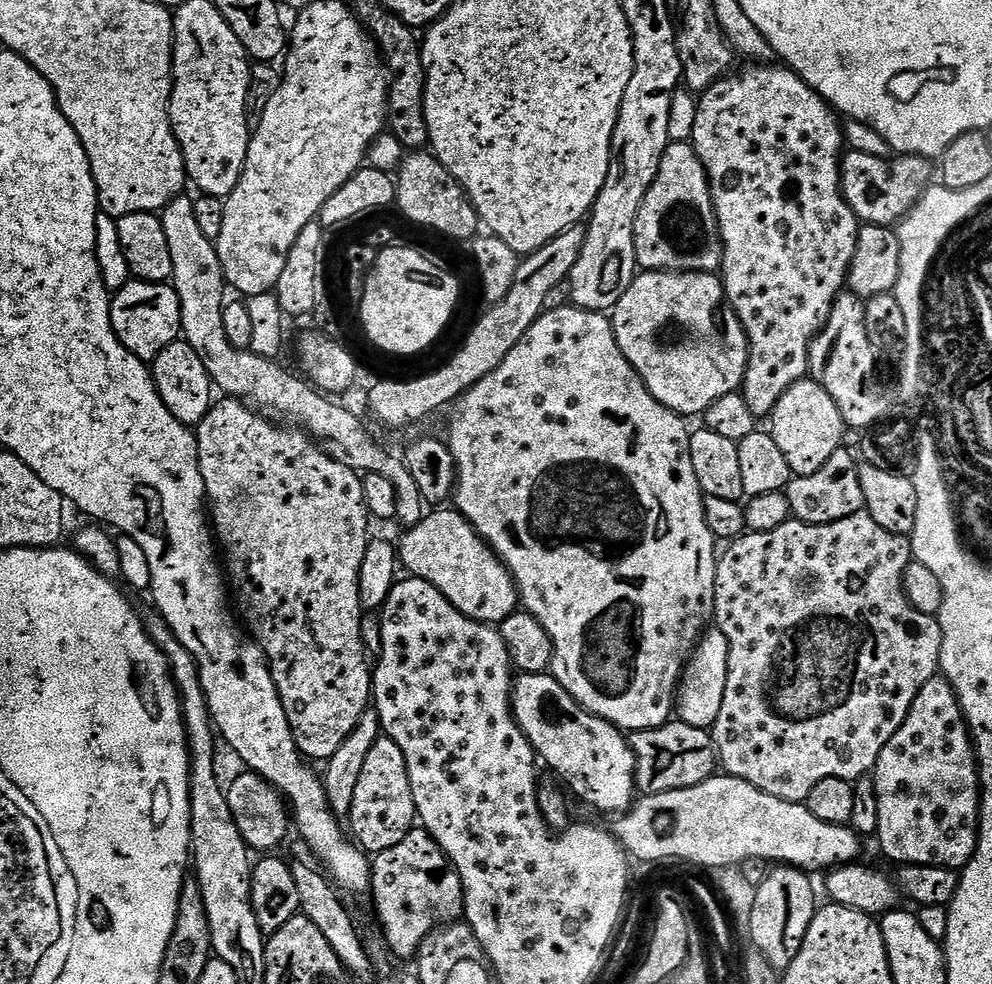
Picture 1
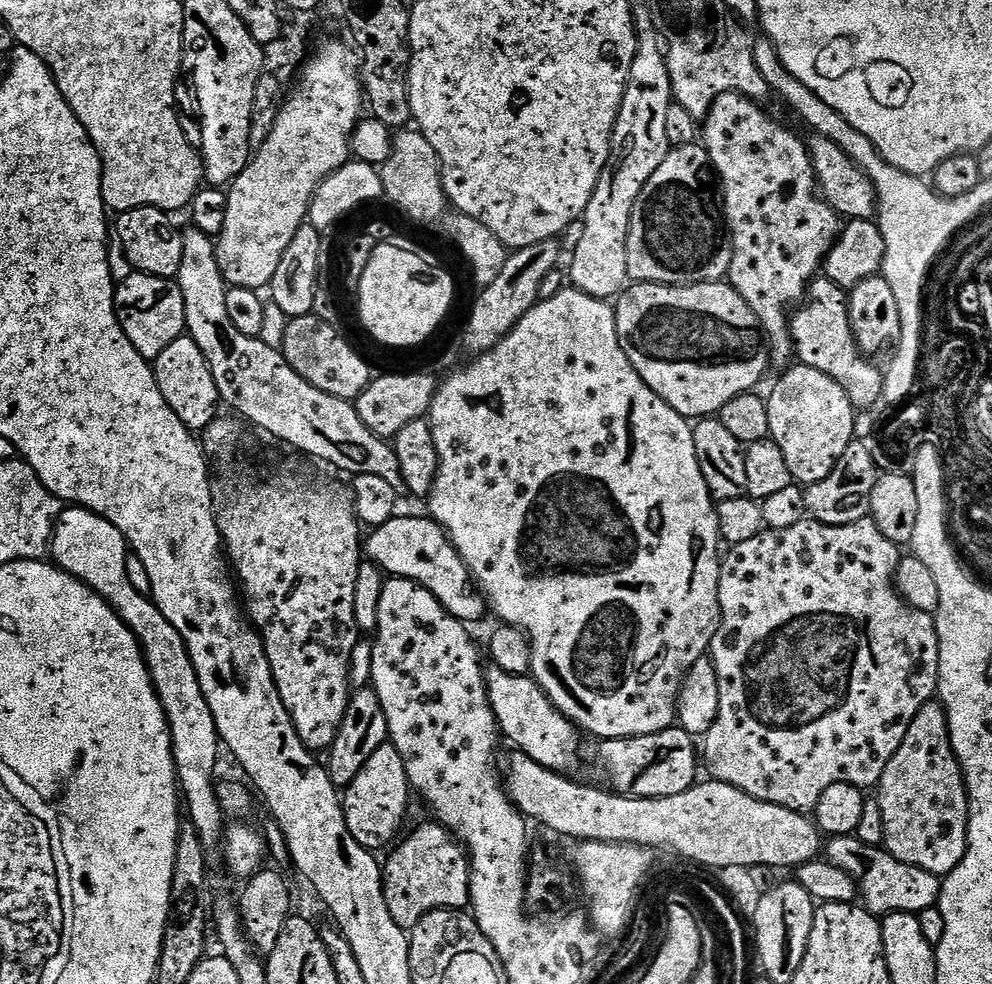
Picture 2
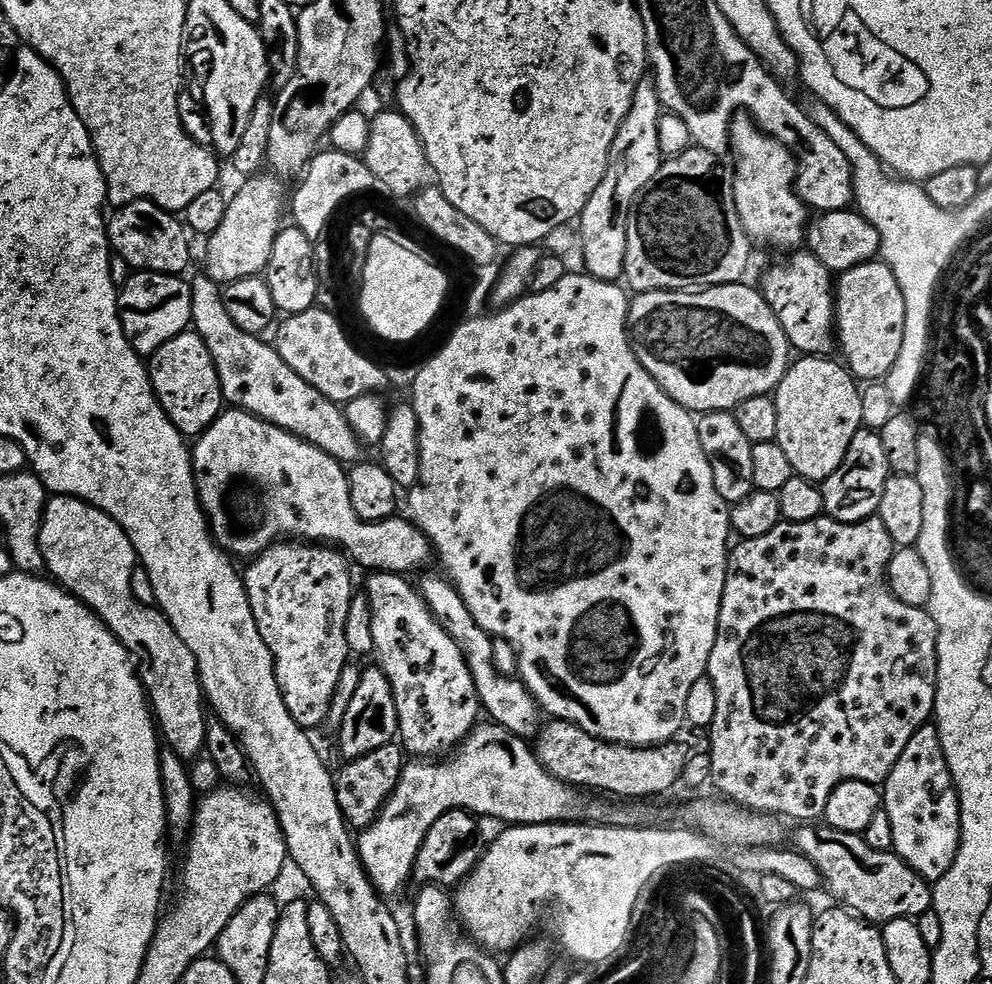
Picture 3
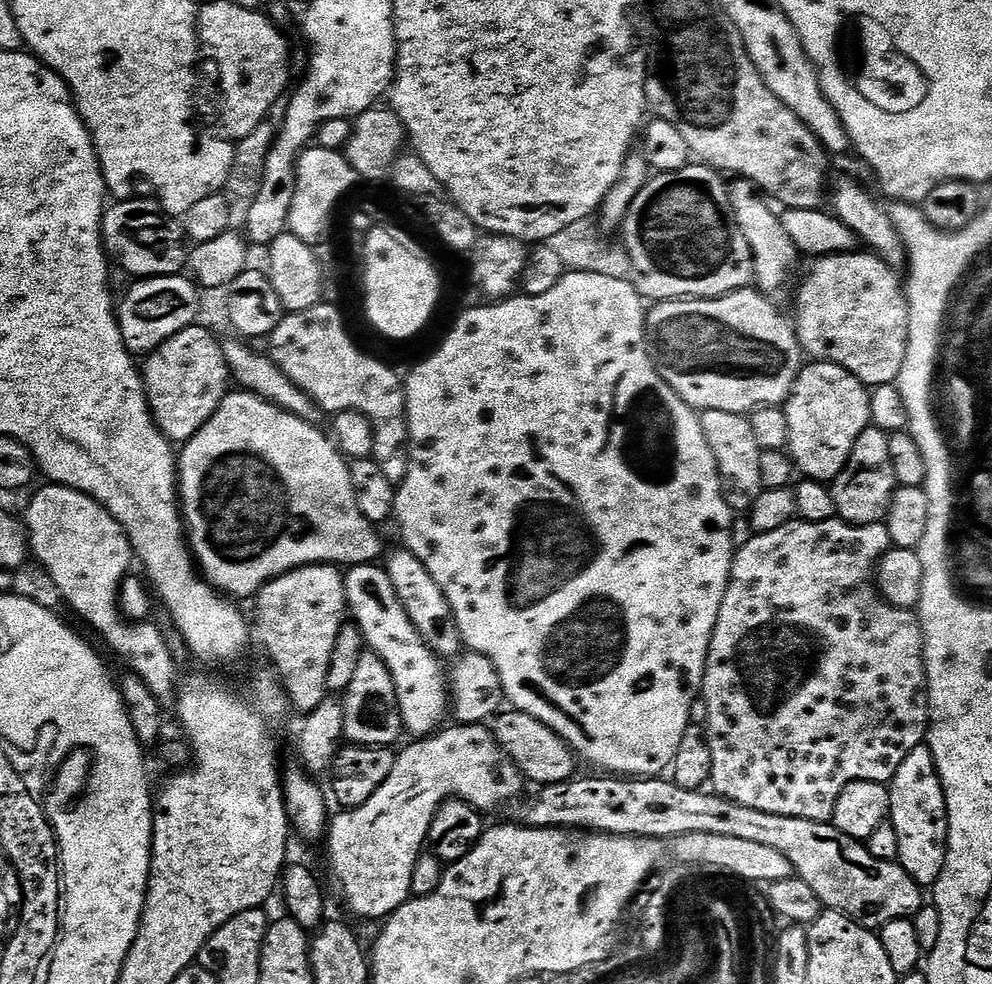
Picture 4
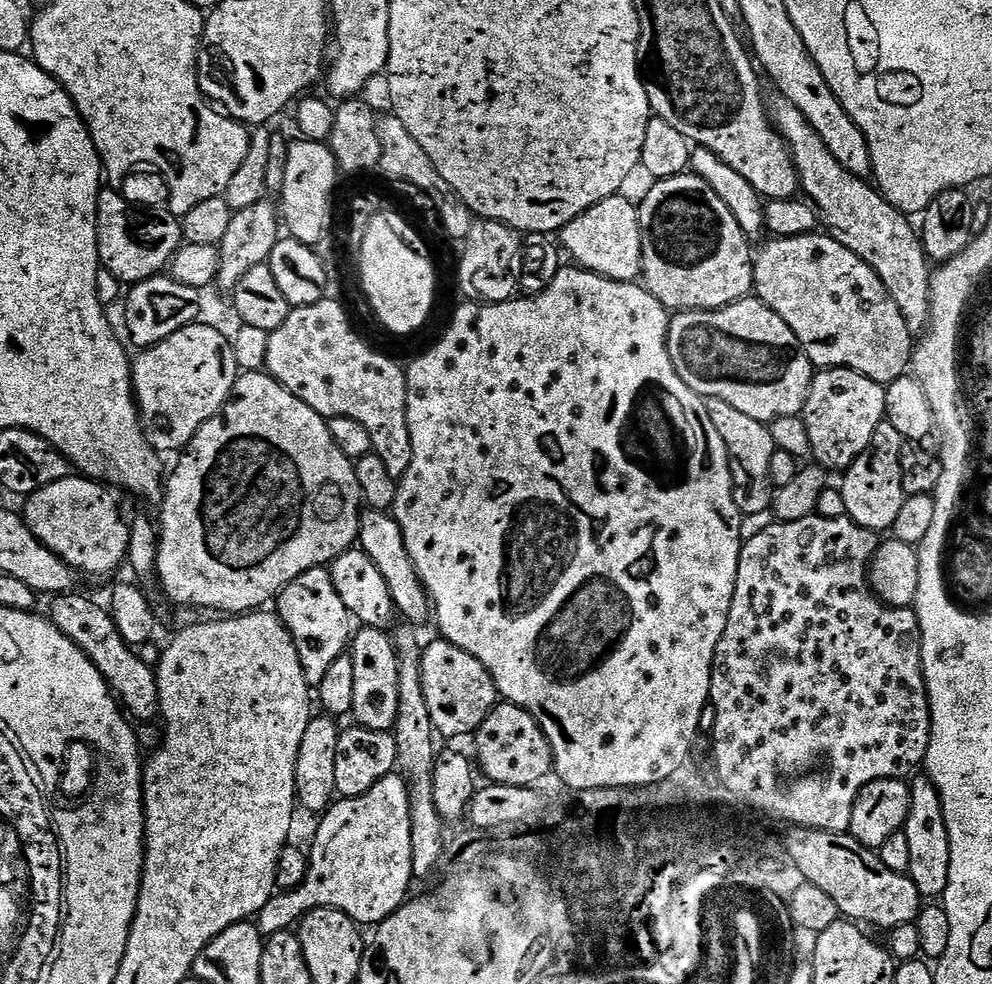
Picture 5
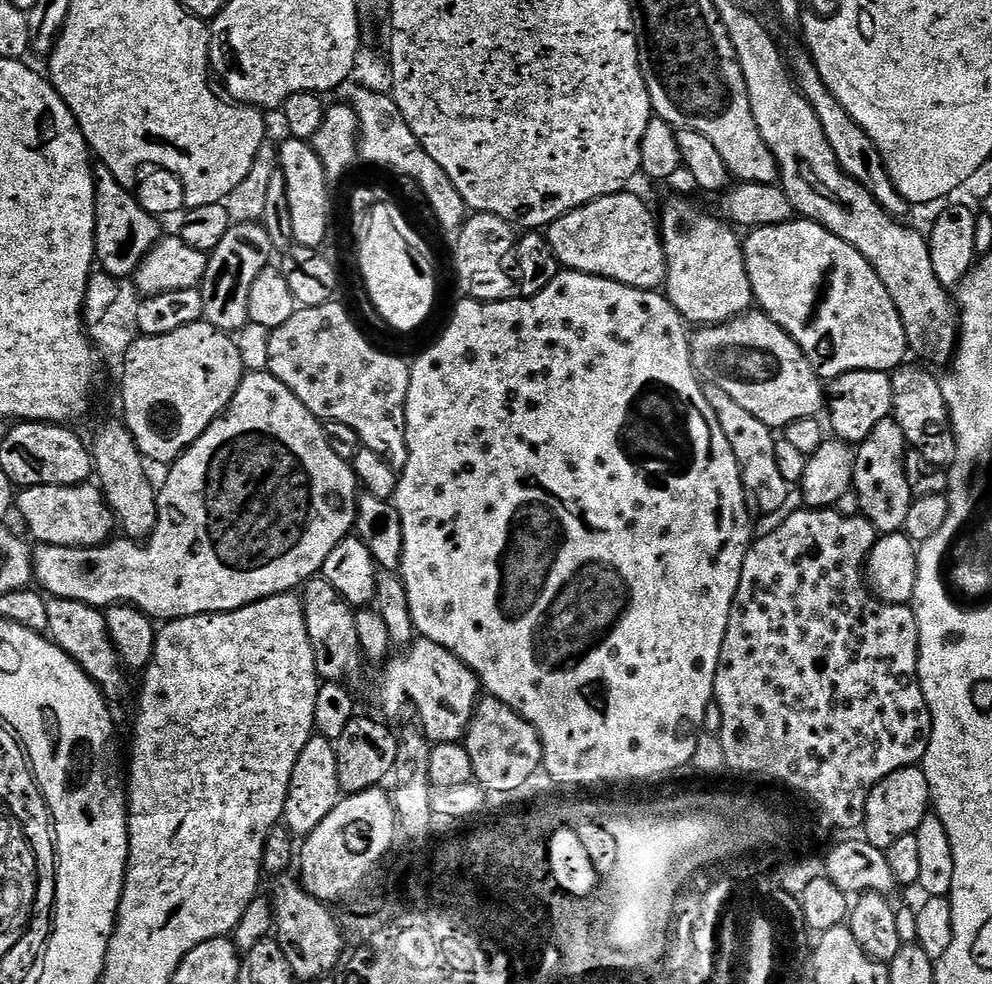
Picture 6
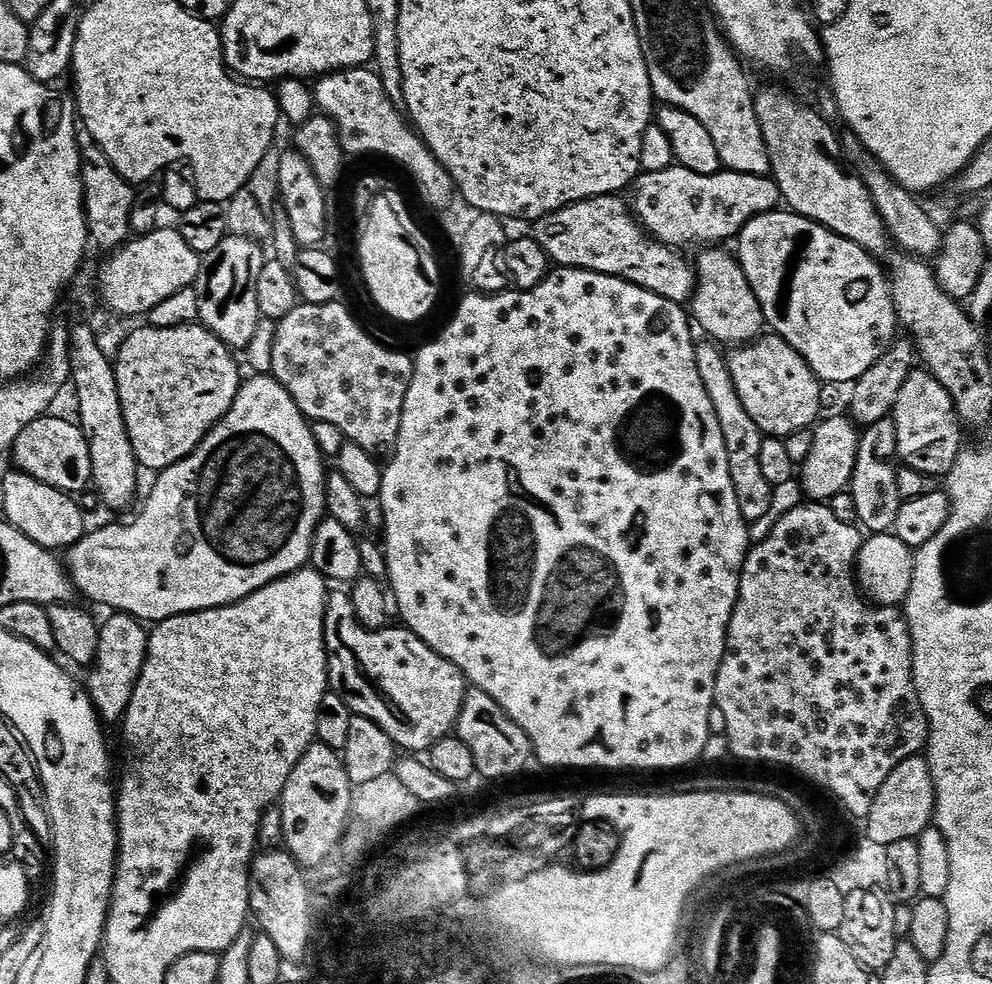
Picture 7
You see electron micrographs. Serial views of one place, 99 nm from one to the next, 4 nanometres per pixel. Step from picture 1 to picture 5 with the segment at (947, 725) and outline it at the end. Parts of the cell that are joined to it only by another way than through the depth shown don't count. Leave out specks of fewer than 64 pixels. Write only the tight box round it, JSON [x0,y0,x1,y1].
[902,778,950,898]

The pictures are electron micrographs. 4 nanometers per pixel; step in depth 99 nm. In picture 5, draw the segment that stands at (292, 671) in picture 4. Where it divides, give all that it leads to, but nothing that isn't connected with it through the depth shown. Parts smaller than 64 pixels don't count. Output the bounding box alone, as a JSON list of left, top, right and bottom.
[274,567,350,686]

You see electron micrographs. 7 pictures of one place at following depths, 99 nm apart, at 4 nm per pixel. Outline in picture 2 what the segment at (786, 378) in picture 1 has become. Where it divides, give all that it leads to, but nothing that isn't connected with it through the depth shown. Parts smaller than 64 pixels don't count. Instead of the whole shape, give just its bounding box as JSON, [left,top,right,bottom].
[702,92,842,365]

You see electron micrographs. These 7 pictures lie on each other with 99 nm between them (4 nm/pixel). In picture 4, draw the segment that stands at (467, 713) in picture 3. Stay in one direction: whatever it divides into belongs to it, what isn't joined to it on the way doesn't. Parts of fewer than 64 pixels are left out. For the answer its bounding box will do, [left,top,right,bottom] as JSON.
[344,563,450,738]

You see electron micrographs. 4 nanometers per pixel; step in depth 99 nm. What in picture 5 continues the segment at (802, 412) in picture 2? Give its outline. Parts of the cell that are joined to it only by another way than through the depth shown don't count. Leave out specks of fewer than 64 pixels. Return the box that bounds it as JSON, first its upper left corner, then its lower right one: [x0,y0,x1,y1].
[803,368,885,470]

